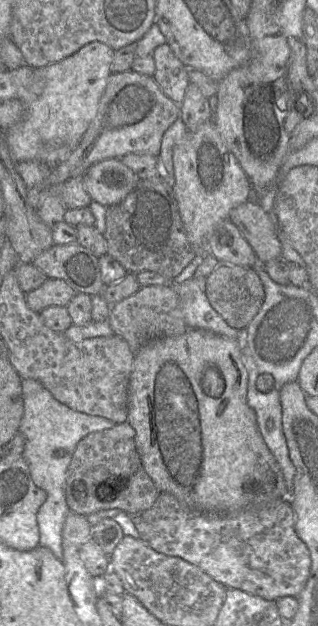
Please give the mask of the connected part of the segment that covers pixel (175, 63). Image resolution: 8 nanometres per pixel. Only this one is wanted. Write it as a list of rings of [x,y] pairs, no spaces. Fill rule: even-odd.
[[[166,43],[155,48],[152,53],[155,63],[153,79],[162,92],[180,106],[189,82],[189,69],[174,55]]]

